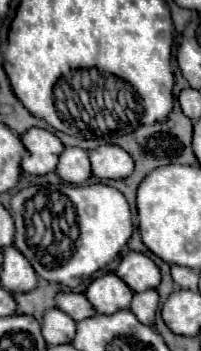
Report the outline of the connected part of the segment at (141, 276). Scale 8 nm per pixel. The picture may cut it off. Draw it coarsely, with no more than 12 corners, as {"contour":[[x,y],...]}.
{"contour":[[126,252],[116,276],[134,292],[160,284],[158,266],[146,254]]}

